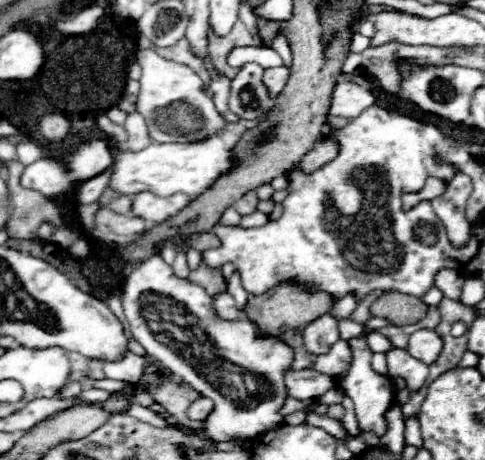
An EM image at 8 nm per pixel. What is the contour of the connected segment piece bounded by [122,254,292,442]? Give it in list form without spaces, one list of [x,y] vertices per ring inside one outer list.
[[[154,254],[128,270],[122,290],[122,306],[134,338],[146,348],[146,352],[160,366],[182,378],[182,382],[190,384],[200,396],[214,402],[208,420],[204,420],[206,434],[212,440],[254,440],[282,424],[284,416],[280,414],[280,408],[288,396],[288,388],[284,388],[284,372],[288,372],[292,364],[292,348],[284,344],[284,338],[268,340],[268,336],[260,336],[260,332],[256,332],[256,324],[252,324],[248,318],[234,322],[220,320],[212,308],[212,298],[208,292],[190,280],[176,278],[160,254]]]

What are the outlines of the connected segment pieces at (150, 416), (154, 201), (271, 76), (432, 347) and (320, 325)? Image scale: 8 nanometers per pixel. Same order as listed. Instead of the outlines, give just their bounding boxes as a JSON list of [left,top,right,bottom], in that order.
[[124,402,170,426],[132,192,192,224],[264,66,290,98],[406,330,442,364],[302,314,340,354]]

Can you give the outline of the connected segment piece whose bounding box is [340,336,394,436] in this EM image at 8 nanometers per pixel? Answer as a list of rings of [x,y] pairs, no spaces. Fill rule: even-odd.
[[[360,336],[360,338],[354,338],[350,340],[350,346],[354,350],[354,360],[352,360],[352,366],[348,370],[348,374],[340,380],[340,388],[352,398],[354,402],[354,410],[356,410],[356,420],[358,420],[358,426],[362,432],[374,432],[376,436],[382,436],[386,432],[386,422],[384,422],[384,410],[394,402],[394,386],[392,386],[392,380],[382,376],[382,374],[376,374],[370,366],[370,348],[366,346],[366,340]]]

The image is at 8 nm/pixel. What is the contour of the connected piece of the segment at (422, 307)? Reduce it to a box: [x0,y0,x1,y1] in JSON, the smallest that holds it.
[370,292,428,324]

